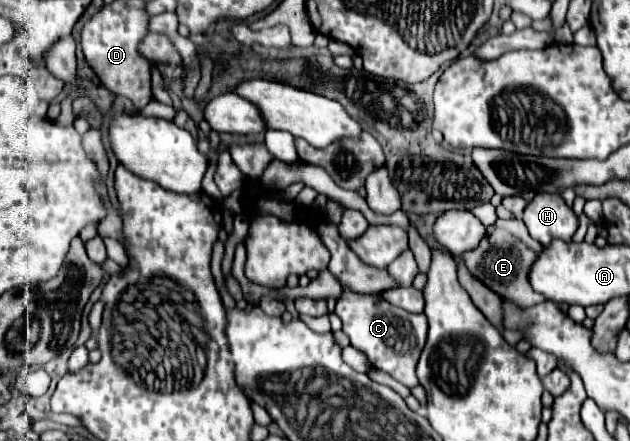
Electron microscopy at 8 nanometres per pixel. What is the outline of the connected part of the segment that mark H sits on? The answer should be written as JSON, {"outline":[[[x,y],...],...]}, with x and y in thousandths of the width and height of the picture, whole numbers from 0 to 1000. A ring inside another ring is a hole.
{"outline":[[[854,438],[832,474],[832,506],[841,533],[870,556],[876,542],[905,546],[914,528],[921,497],[883,438]]]}

